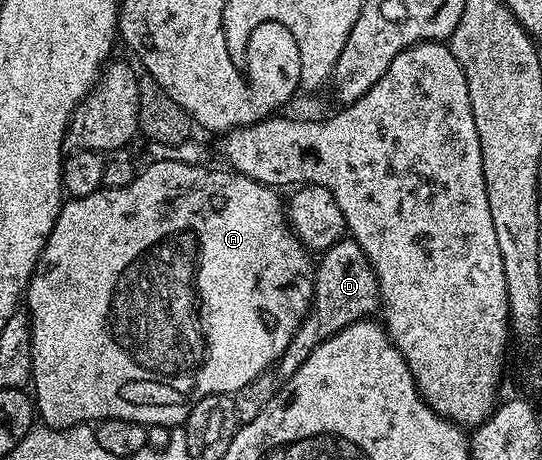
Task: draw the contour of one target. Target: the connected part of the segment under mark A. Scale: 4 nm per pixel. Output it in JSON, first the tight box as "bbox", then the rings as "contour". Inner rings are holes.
{"bbox":[26,158,314,431],"contour":[[[157,158],[156,163],[152,163],[148,168],[141,170],[130,181],[130,185],[122,185],[122,189],[110,189],[104,187],[101,190],[90,193],[90,197],[69,198],[61,206],[58,217],[54,221],[54,229],[50,229],[50,237],[40,254],[40,260],[36,262],[36,270],[32,272],[32,279],[28,283],[26,292],[26,314],[28,323],[32,327],[32,377],[30,380],[30,391],[34,396],[34,406],[39,422],[46,427],[53,427],[55,431],[61,431],[67,427],[79,427],[81,425],[92,425],[101,419],[121,419],[122,421],[134,421],[143,423],[149,428],[168,427],[175,428],[183,424],[187,419],[192,404],[197,403],[202,397],[207,395],[232,395],[238,389],[242,389],[248,382],[254,381],[259,375],[267,372],[282,357],[286,345],[290,345],[290,337],[300,328],[300,322],[304,320],[308,313],[308,308],[312,306],[312,280],[314,275],[314,259],[308,248],[302,246],[292,234],[288,220],[286,218],[286,207],[279,199],[277,192],[271,187],[264,187],[258,181],[254,181],[245,175],[237,175],[231,169],[224,171],[211,171],[208,167],[195,167],[192,161],[182,159],[162,159]]]}

